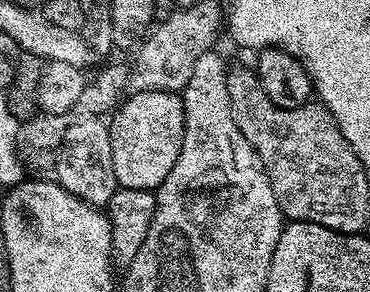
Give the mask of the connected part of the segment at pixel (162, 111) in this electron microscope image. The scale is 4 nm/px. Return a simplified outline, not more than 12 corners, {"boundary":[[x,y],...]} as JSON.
{"boundary":[[129,93],[111,115],[117,187],[155,191],[182,152],[184,100]]}

